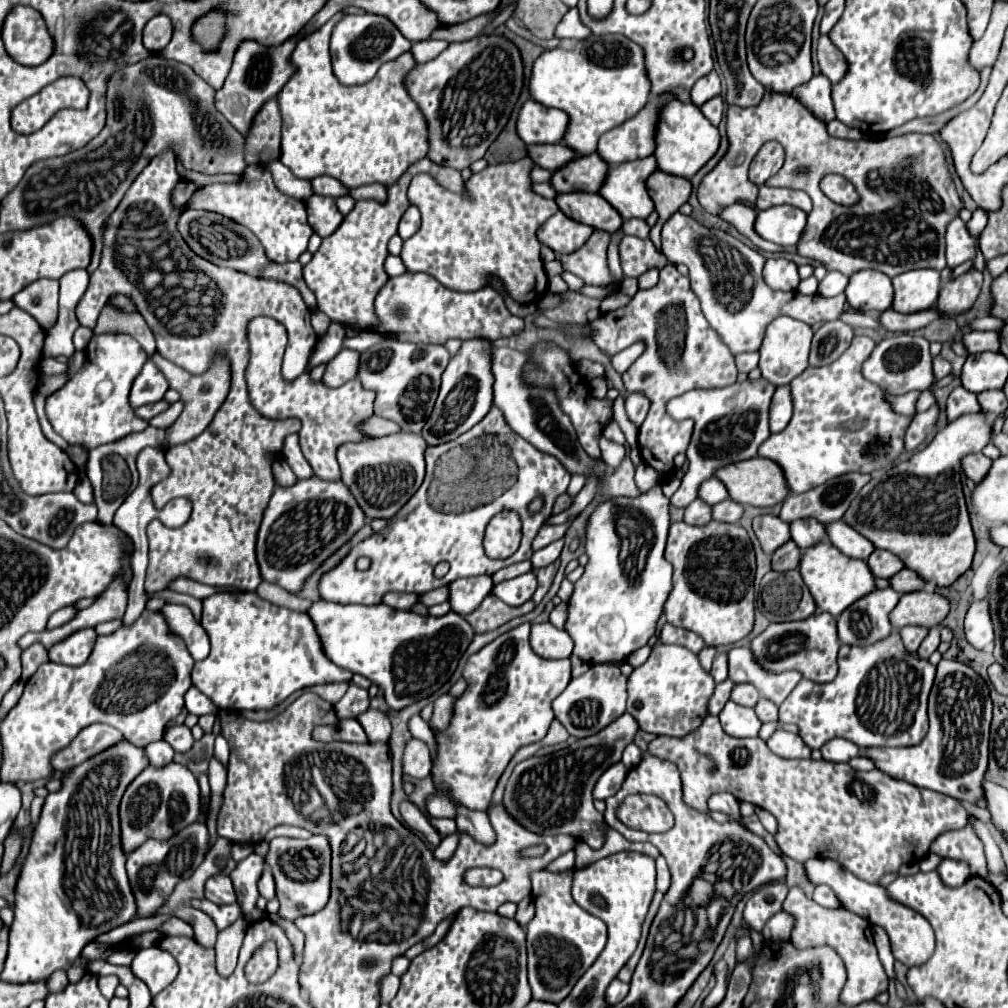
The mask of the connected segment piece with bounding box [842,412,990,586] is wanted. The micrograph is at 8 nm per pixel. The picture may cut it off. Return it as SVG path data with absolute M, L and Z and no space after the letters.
M966 414L958 420L952 420L942 428L934 440L910 460L900 462L898 466L872 476L872 480L862 488L858 498L850 504L842 520L868 538L876 548L890 550L900 556L906 568L918 572L924 580L934 580L938 586L950 586L958 576L962 576L974 556L974 532L970 526L970 516L966 508L966 498L962 490L962 458L966 454L980 452L990 442L990 424L986 414Z

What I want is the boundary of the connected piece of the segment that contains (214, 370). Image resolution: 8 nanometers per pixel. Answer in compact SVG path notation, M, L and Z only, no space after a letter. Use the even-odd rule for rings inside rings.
M158 352L152 354L152 362L154 362L154 364L162 370L162 374L166 376L169 388L180 392L180 400L184 402L182 414L180 414L178 420L166 430L166 440L164 440L164 446L162 446L162 448L168 450L170 446L186 444L186 442L190 442L194 436L198 436L198 434L204 432L204 428L210 424L210 420L214 418L218 406L224 402L224 398L226 398L226 394L228 394L231 374L230 370L228 370L228 366L226 366L228 362L220 362L220 360L216 360L214 366L212 366L206 374L202 374L202 376L188 374L188 372L182 370L180 366L176 366L176 364L172 364L170 360L166 360L164 356L160 356Z

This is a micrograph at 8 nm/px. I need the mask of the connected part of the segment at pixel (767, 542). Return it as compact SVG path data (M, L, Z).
M758 516L754 518L754 532L762 544L762 550L770 556L778 546L784 546L784 542L790 540L790 524L782 522L776 516Z

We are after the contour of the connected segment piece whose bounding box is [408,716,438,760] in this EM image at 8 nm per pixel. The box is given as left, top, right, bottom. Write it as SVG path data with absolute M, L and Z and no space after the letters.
M414 716L408 726L410 726L410 732L412 732L414 738L420 738L422 742L428 744L428 748L430 748L430 752L432 752L430 756L432 756L432 760L434 760L434 750L438 750L438 742L436 742L436 734L430 730L430 726L428 726L420 716Z

